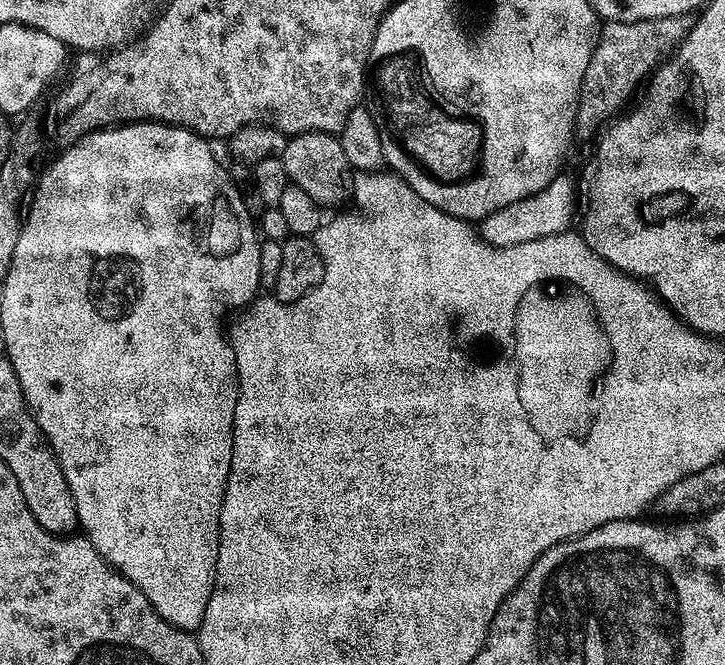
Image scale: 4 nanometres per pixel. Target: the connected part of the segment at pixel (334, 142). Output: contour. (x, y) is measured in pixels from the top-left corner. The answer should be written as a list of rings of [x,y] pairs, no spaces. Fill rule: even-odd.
[[[297,132],[291,137],[282,157],[286,174],[293,185],[310,194],[324,210],[336,208],[353,199],[352,178],[354,169],[342,150],[339,139],[330,132]]]

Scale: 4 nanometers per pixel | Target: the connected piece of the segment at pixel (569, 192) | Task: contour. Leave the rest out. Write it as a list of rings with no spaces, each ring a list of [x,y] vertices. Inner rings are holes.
[[[561,174],[552,179],[550,186],[538,190],[538,194],[530,194],[530,198],[502,206],[502,210],[494,210],[494,214],[479,221],[478,231],[494,246],[514,246],[518,242],[534,242],[550,234],[569,231],[575,216],[576,184],[567,174]]]

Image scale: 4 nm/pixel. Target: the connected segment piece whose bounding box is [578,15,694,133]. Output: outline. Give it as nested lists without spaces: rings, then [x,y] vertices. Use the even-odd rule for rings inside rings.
[[[691,15],[638,22],[607,21],[599,29],[590,66],[584,71],[584,81],[580,87],[579,131],[592,132],[599,126],[600,120],[619,117],[628,99],[635,94],[636,87],[644,79],[648,80],[684,44],[693,25]]]

